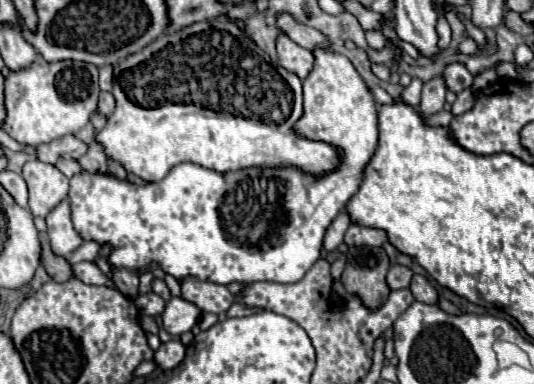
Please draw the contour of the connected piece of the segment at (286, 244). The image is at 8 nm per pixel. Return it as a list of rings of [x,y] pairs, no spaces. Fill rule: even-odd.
[[[313,49],[315,65],[309,77],[303,81],[303,119],[295,125],[301,135],[335,143],[343,151],[343,167],[323,179],[311,179],[295,169],[279,171],[235,171],[231,175],[219,175],[207,171],[195,163],[175,165],[165,179],[135,185],[121,181],[109,173],[81,171],[71,177],[69,203],[73,227],[83,241],[95,241],[99,247],[111,245],[107,263],[117,269],[131,269],[131,273],[151,271],[149,263],[157,263],[167,275],[173,275],[179,283],[187,277],[209,281],[217,285],[229,285],[233,281],[255,283],[295,283],[311,265],[321,257],[323,235],[329,223],[345,209],[351,195],[359,189],[363,167],[375,153],[377,143],[377,107],[365,81],[359,77],[351,61],[329,49]]]

